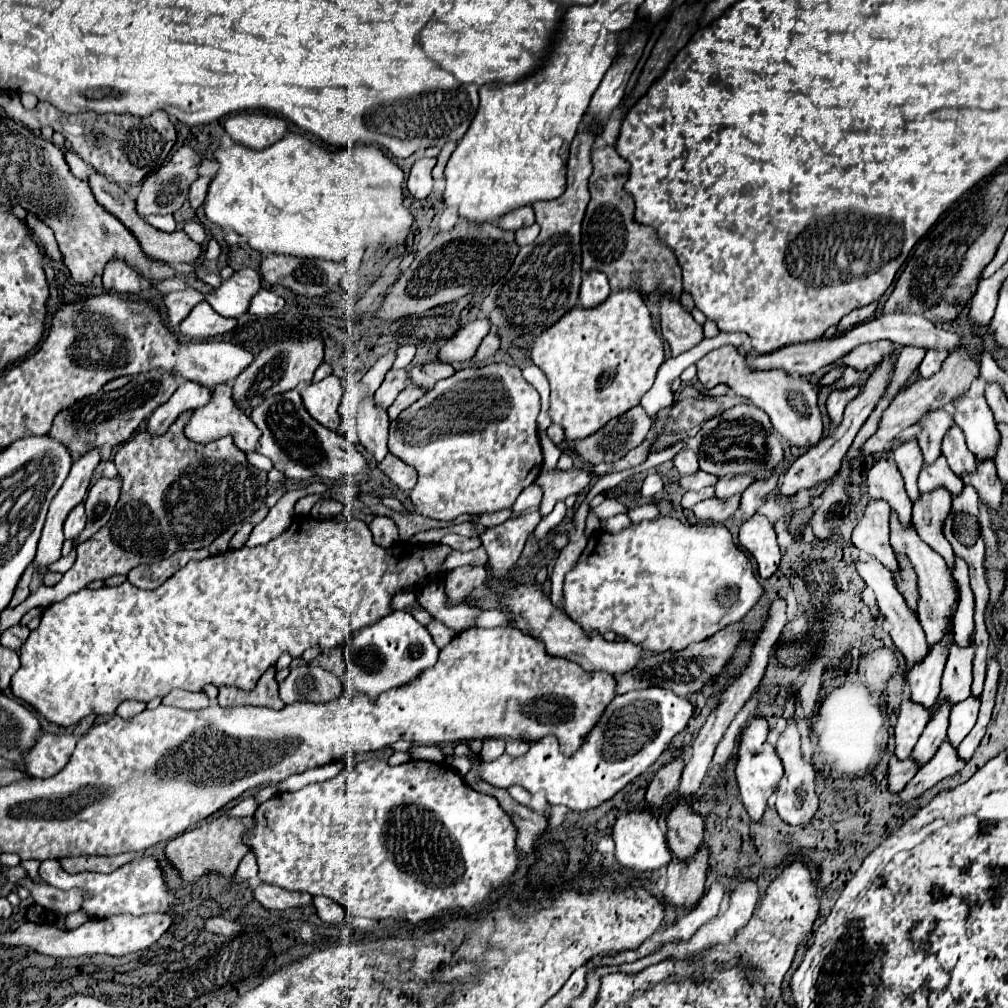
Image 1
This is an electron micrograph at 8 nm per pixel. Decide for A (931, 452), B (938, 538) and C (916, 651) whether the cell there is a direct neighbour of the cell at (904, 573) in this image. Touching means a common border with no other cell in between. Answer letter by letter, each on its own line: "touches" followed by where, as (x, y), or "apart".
A: apart
B: apart
C: touches (901, 595)

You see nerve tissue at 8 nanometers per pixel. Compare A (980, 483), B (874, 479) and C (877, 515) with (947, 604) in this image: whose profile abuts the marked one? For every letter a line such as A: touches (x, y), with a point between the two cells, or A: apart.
A: apart
B: touches (898, 518)
C: touches (889, 532)

